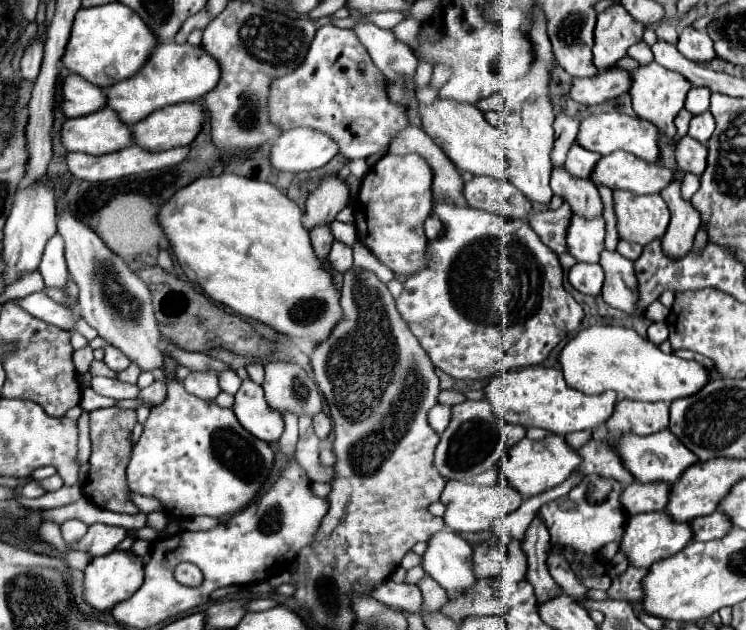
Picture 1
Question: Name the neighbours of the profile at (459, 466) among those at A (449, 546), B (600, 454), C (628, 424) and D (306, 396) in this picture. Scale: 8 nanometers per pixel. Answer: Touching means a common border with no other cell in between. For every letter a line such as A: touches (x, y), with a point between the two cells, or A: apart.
A: apart
B: apart
C: apart
D: apart

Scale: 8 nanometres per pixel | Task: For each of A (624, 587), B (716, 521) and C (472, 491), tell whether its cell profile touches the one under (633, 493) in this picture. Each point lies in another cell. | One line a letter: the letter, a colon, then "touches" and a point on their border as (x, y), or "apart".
A: apart
B: apart
C: apart

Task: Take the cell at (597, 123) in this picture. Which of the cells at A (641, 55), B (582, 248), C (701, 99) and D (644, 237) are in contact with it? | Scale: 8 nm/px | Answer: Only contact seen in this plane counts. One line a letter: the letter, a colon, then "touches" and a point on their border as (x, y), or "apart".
A: apart
B: apart
C: apart
D: apart

